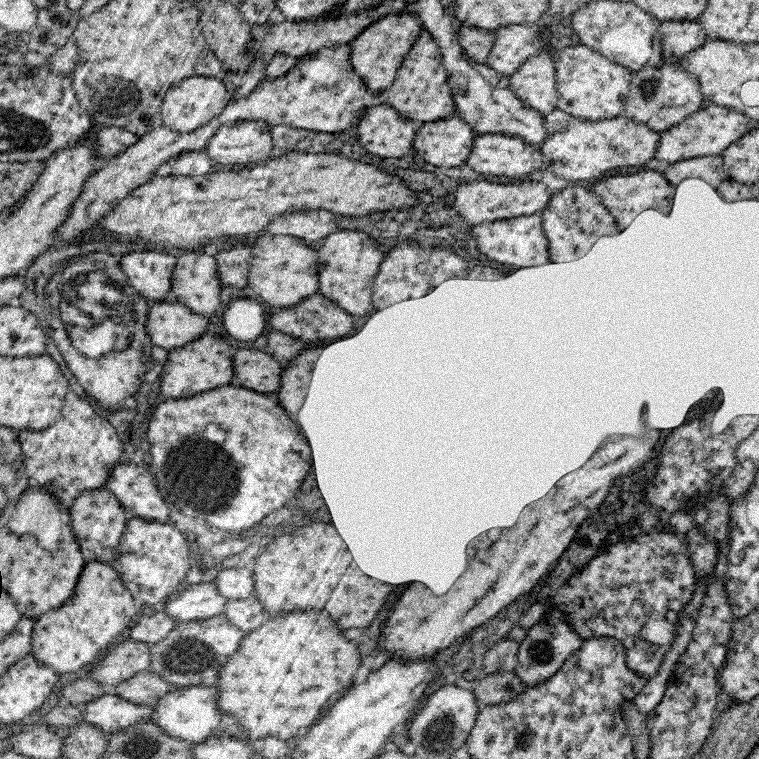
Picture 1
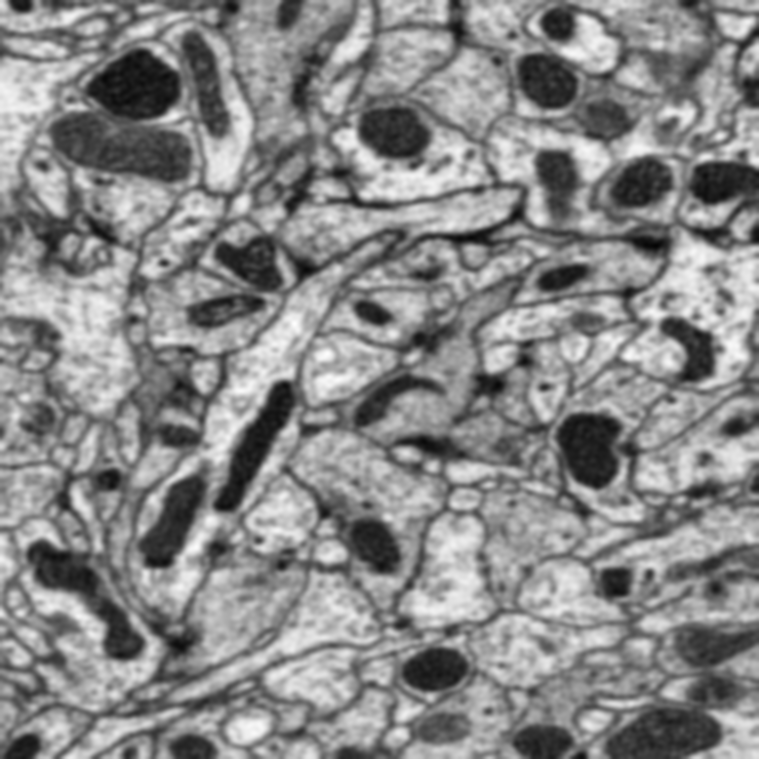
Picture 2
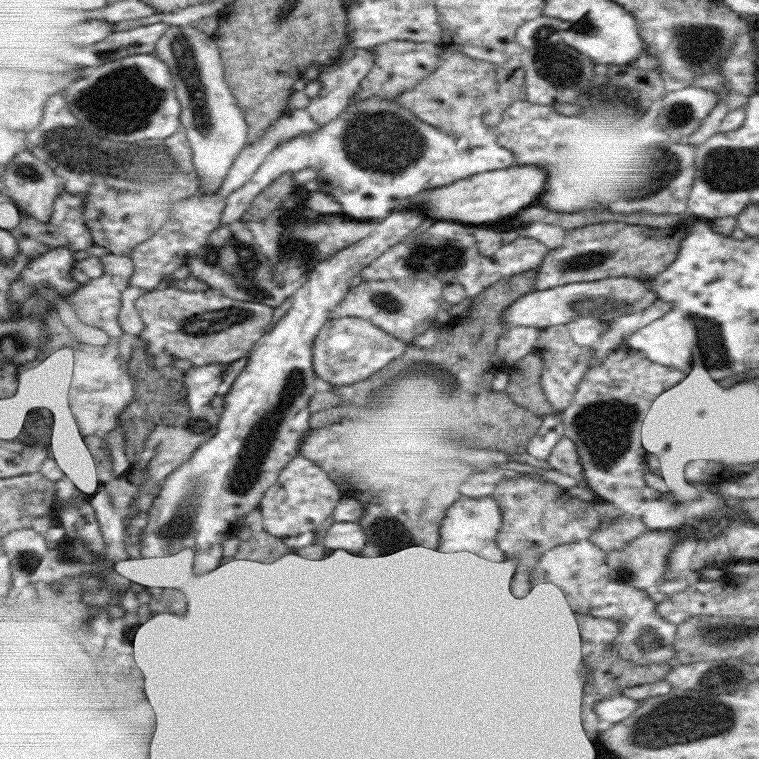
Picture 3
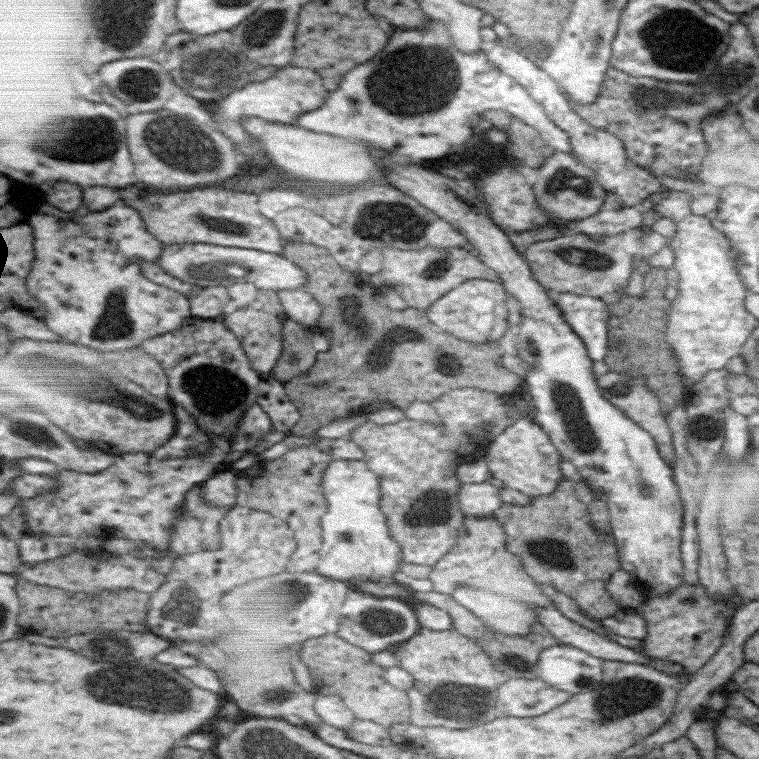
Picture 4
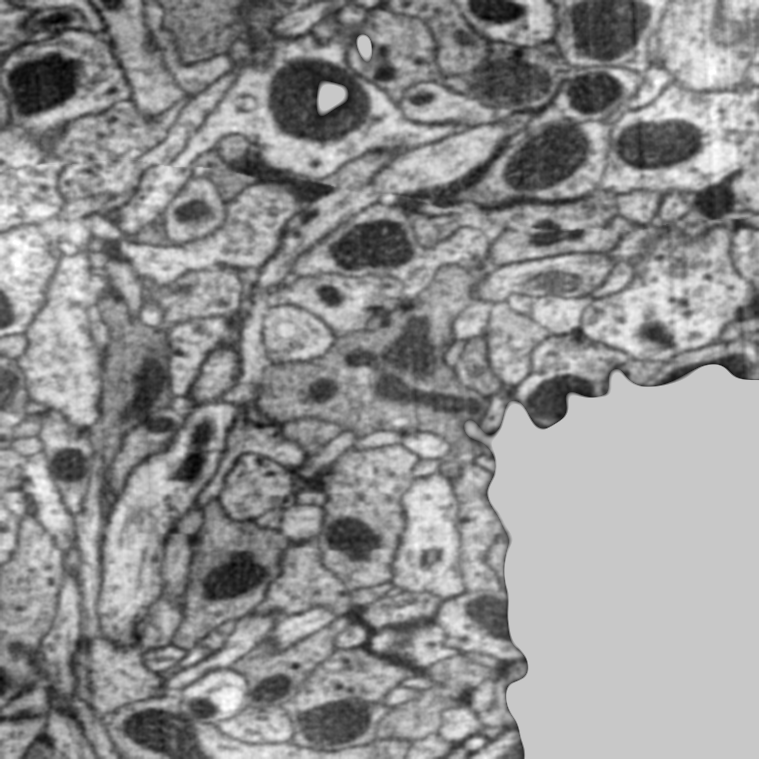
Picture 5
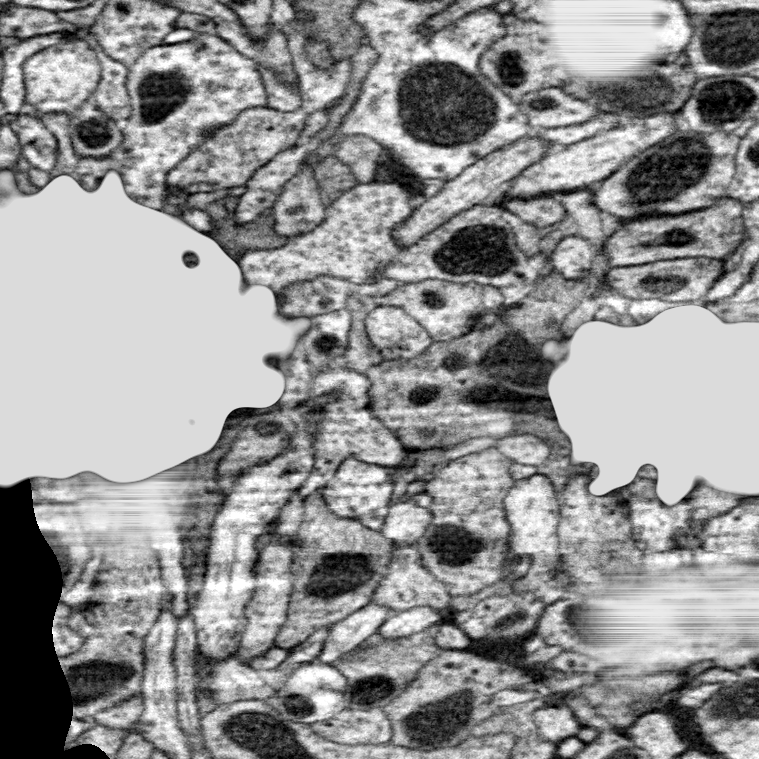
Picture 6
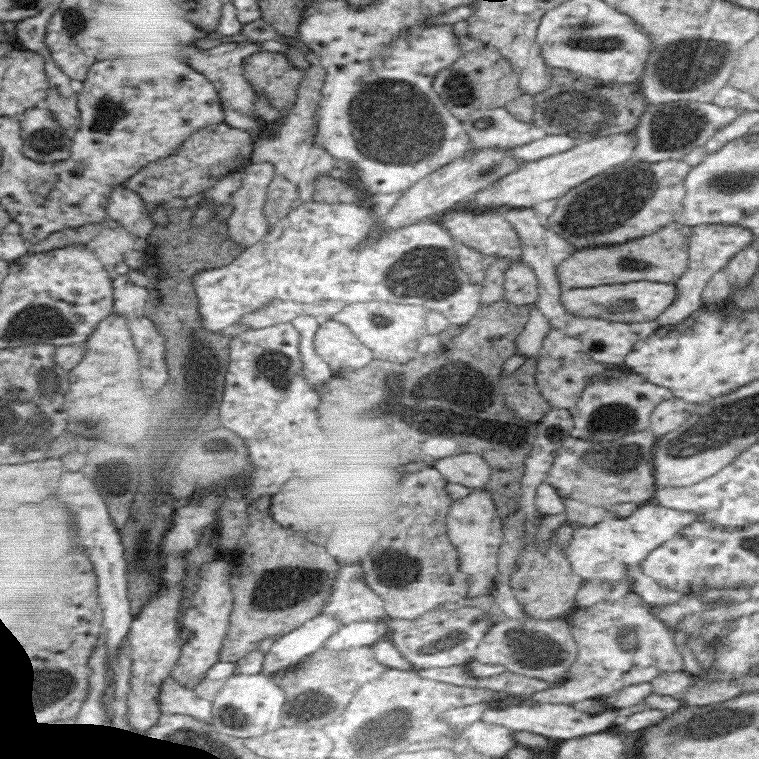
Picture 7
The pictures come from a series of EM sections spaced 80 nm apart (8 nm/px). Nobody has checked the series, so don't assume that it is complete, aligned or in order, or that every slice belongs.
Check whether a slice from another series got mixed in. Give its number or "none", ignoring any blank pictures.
1

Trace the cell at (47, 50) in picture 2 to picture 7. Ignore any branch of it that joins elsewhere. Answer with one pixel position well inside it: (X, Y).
(82, 32)

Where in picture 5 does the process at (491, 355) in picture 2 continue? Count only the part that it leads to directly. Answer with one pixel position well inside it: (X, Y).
(472, 322)

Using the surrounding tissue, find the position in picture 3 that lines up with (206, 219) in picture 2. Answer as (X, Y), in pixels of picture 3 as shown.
(194, 232)

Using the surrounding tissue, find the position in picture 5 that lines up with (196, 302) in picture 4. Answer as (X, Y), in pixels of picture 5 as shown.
(570, 314)

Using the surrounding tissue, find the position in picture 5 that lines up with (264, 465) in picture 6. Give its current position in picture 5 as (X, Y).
(164, 463)

